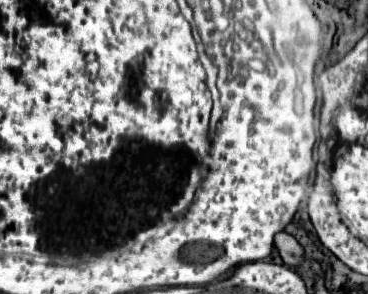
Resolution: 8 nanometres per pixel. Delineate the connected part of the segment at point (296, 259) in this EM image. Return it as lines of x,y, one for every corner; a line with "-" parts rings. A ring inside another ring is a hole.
281,231
281,233
275,235
275,249
279,251
279,255
281,255
281,259
283,259
285,265
295,267
295,265
299,265
305,259
303,249
297,243
297,239
293,235
285,233
285,231

